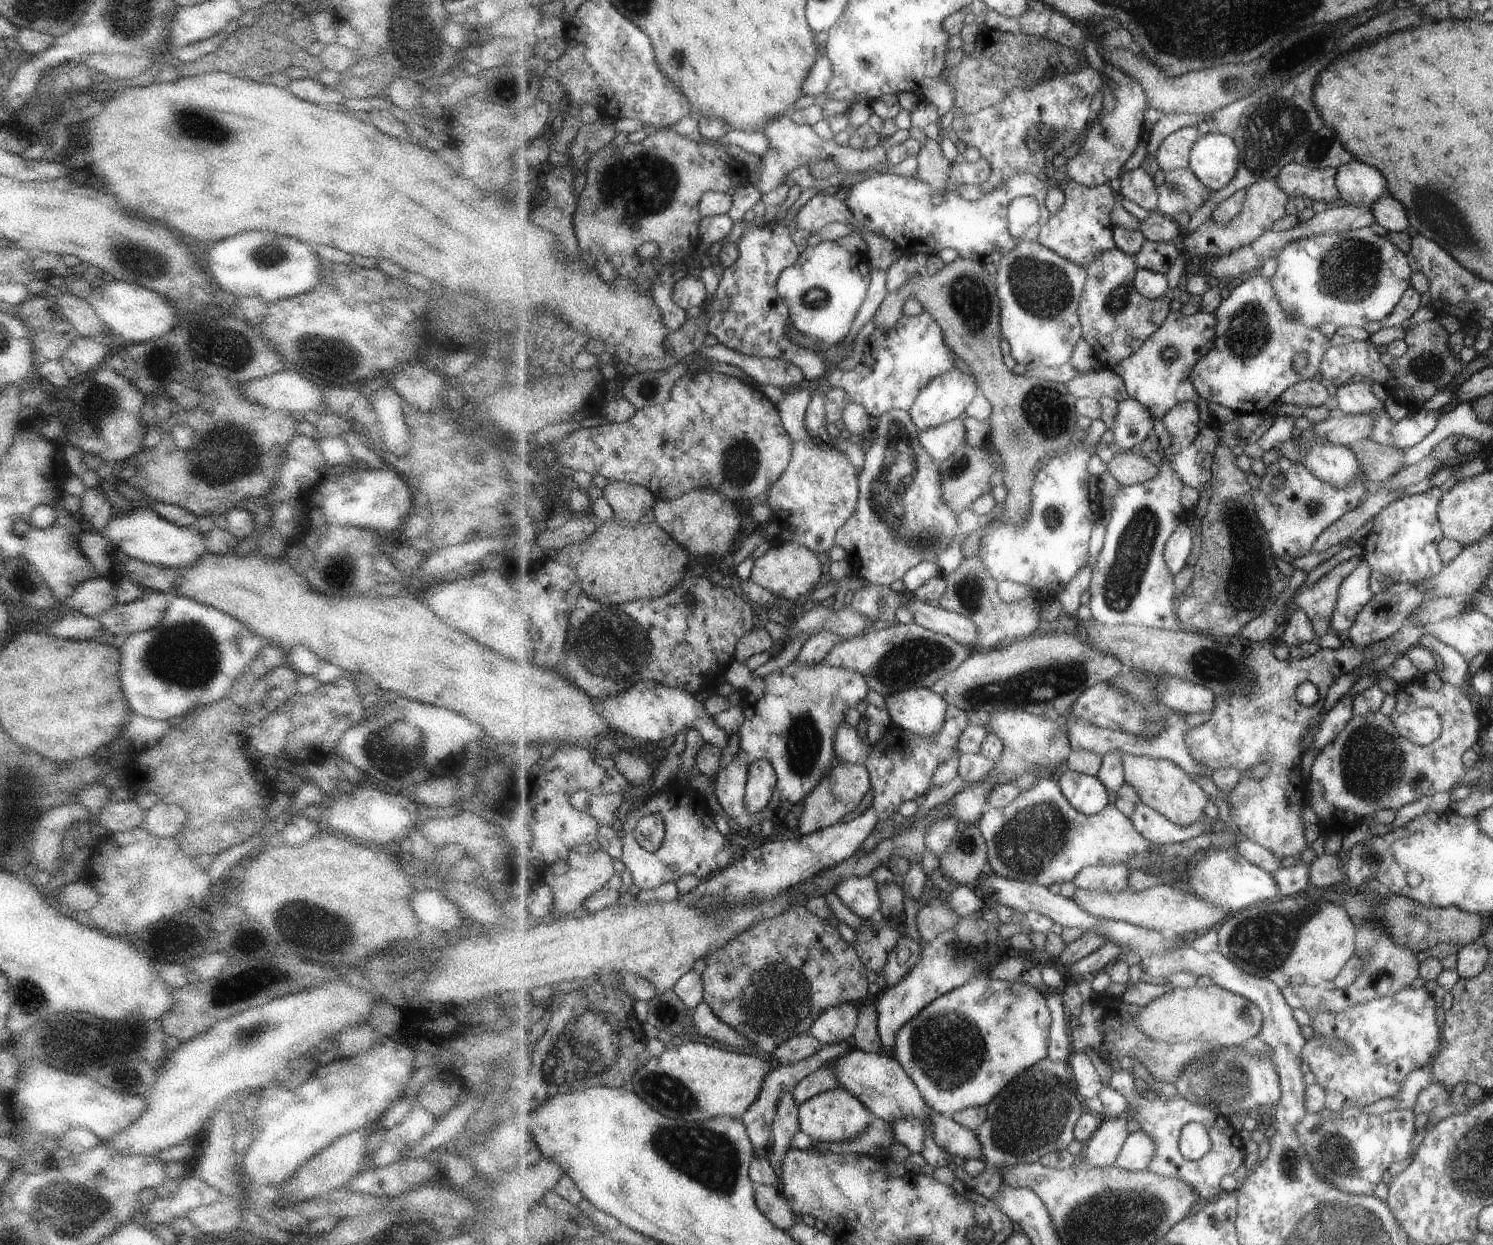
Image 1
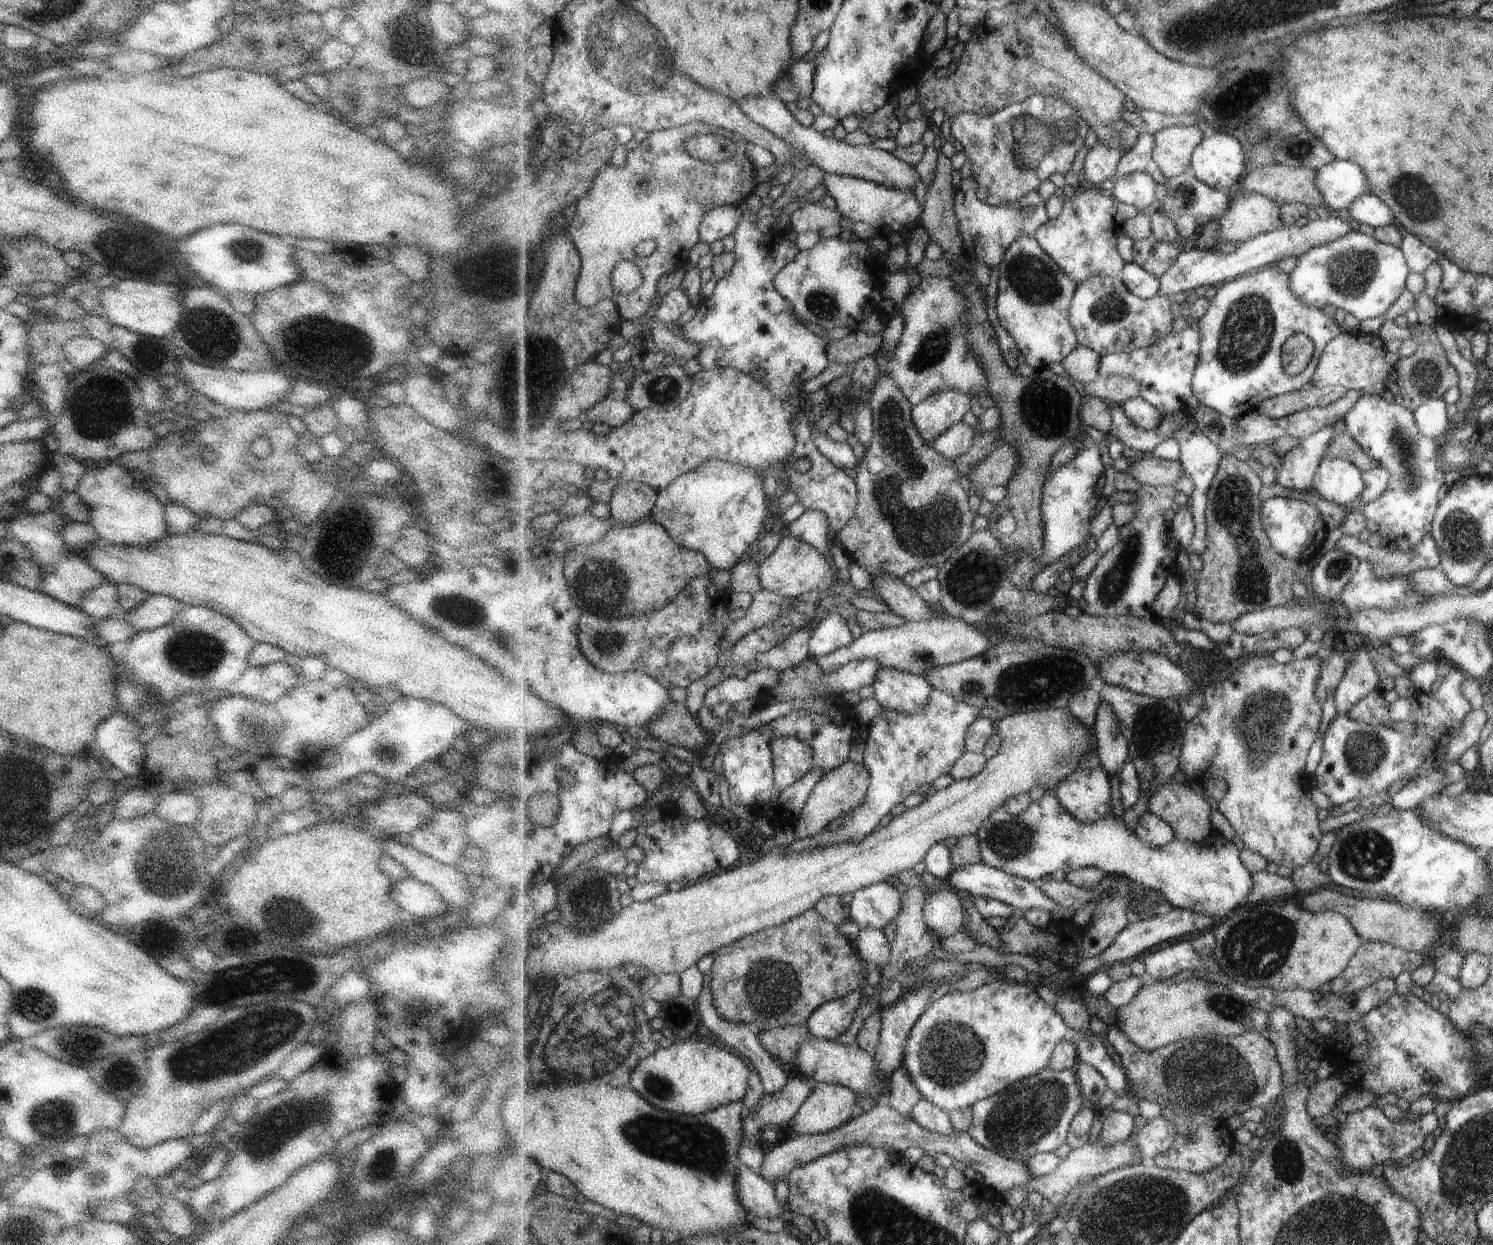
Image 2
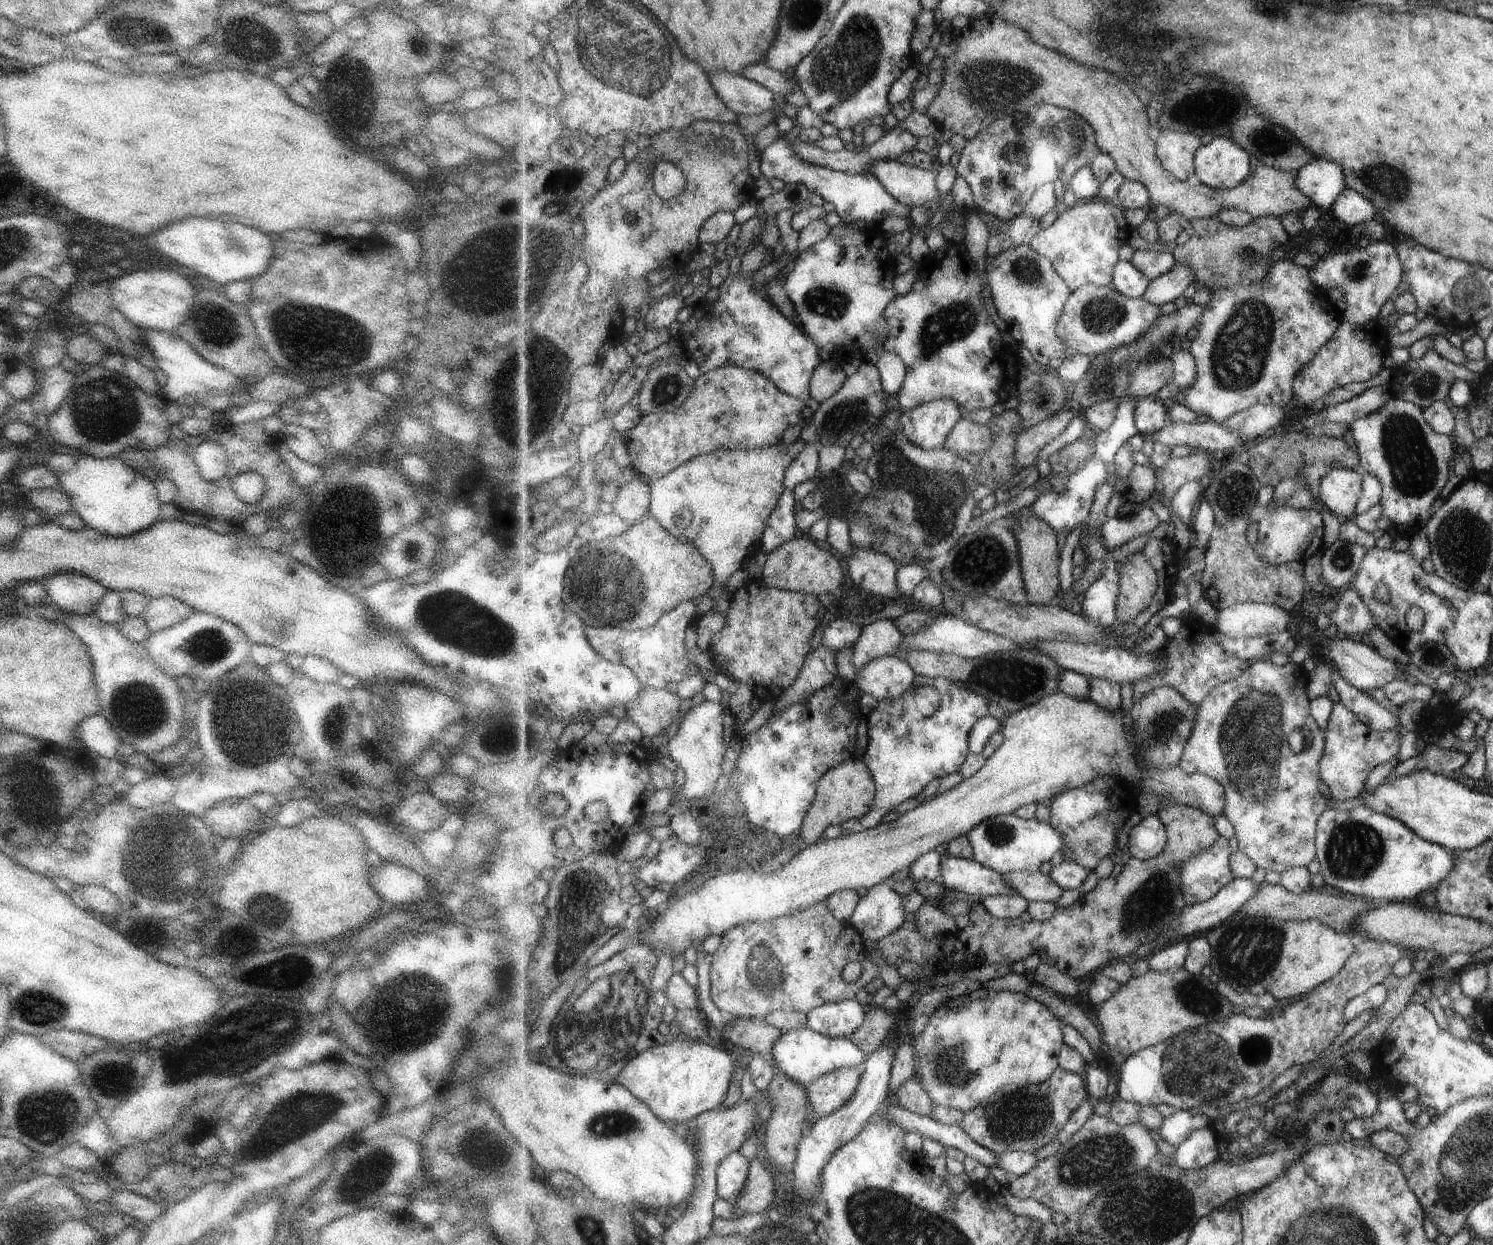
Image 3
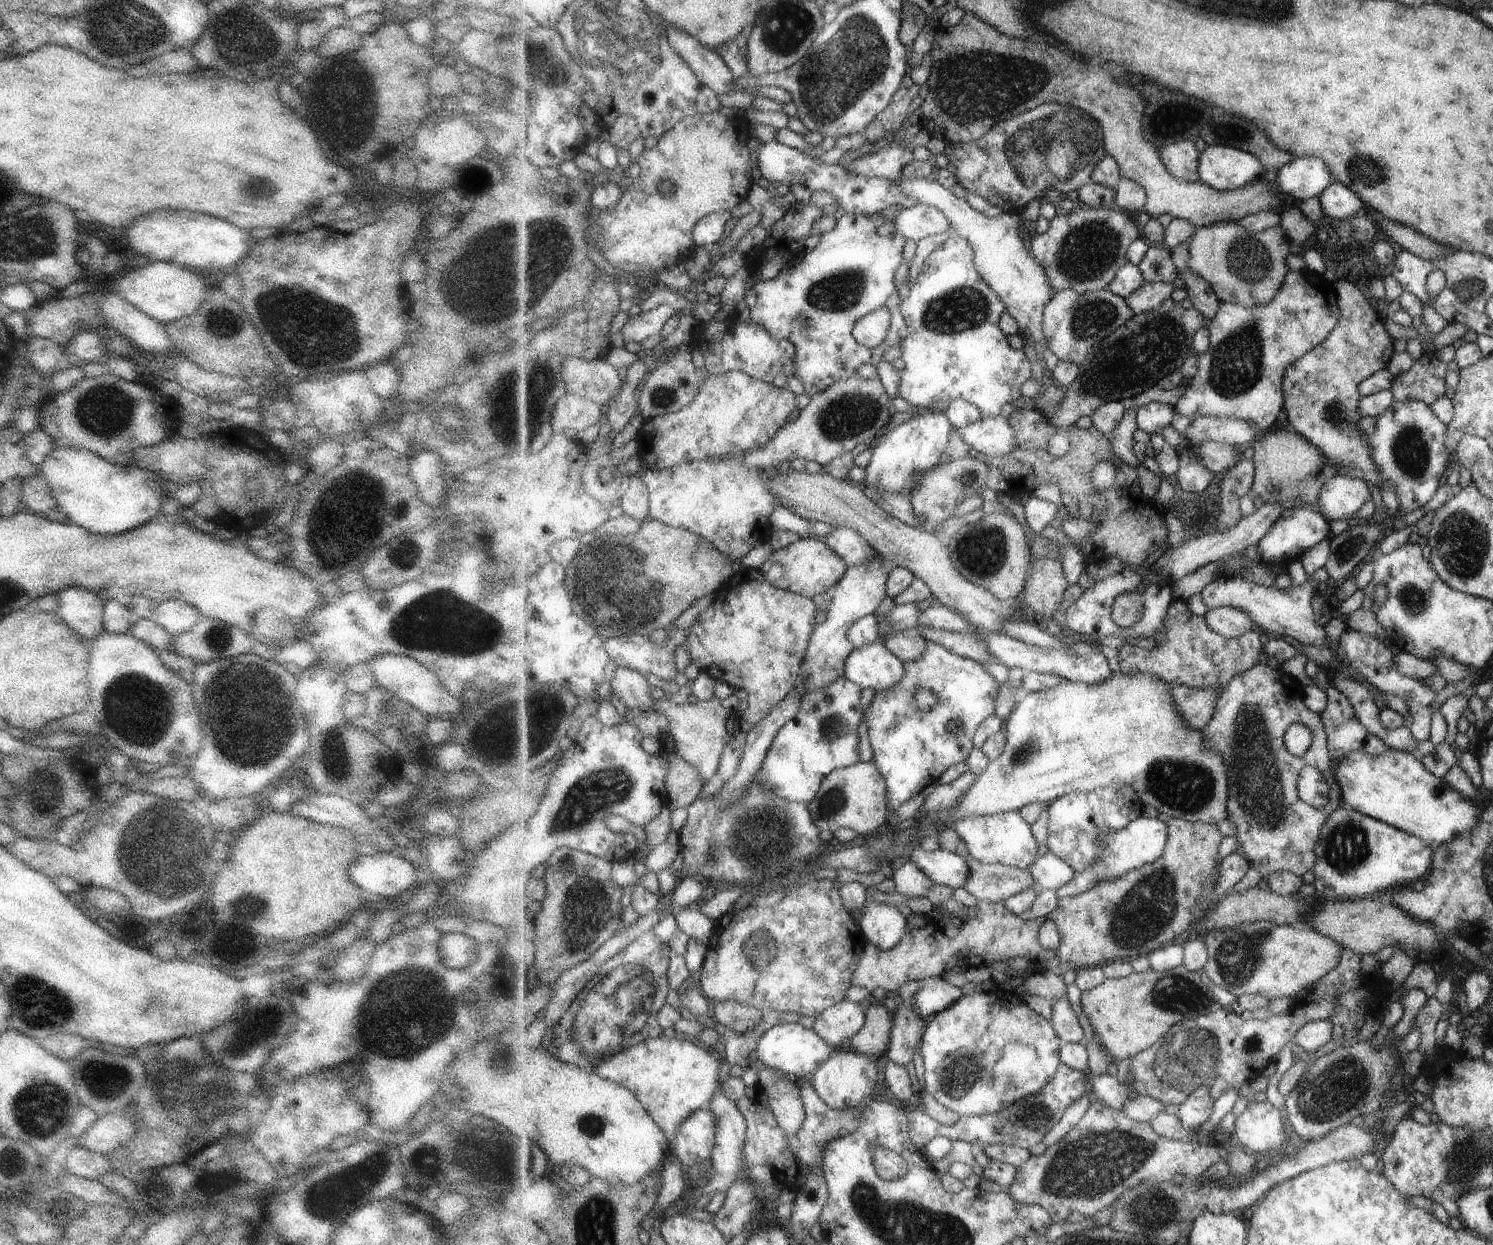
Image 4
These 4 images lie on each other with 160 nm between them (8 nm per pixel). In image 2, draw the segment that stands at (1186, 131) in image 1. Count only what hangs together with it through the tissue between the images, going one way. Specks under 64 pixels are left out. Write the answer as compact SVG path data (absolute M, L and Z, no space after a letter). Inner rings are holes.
M1203 125L1189 126L1172 126L1165 127L1157 131L1153 136L1157 144L1155 144L1155 152L1153 153L1154 167L1158 167L1160 172L1169 180L1173 176L1177 176L1192 168L1191 160L1195 152L1195 148L1203 142L1206 137L1203 136Z

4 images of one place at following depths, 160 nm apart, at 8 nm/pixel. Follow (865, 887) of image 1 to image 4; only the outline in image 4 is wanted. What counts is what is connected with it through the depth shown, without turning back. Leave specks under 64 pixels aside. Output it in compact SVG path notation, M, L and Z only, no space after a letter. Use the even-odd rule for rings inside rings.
M869 899L859 924L869 943L888 951L906 935L907 921L899 907L875 904Z

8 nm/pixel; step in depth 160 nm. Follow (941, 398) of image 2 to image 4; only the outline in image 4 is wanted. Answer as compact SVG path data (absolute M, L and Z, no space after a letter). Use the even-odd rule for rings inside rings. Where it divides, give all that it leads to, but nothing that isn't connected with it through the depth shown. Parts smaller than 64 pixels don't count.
M925 411L898 427L889 426L881 434L878 445L873 449L872 459L865 468L864 483L880 491L891 491L911 498L916 483L924 478L934 466L942 462L943 453L954 432L946 411Z

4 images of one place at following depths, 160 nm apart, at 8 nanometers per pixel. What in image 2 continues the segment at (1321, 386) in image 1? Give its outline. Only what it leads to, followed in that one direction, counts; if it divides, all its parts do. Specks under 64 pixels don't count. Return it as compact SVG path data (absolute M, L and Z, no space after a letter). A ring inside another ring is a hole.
M1311 382L1294 392L1265 400L1257 411L1261 415L1281 419L1306 409L1327 408L1348 393L1349 389L1343 388L1343 386L1333 387L1330 385L1319 388L1317 384Z

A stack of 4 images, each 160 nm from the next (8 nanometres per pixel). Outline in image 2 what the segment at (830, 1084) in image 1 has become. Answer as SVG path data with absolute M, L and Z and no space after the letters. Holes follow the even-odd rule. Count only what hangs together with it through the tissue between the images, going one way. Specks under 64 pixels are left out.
M809 1076L790 1078L785 1088L775 1096L766 1094L749 1113L745 1115L745 1136L742 1146L748 1146L759 1140L759 1132L769 1124L788 1127L792 1119L798 1114L805 1100L817 1088L817 1082Z

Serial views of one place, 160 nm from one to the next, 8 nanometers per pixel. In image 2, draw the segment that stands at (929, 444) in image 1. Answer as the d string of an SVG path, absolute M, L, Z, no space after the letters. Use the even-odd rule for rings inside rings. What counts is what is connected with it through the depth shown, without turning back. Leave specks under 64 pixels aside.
M960 421L943 432L938 440L931 442L931 448L939 452L941 456L945 456L953 465L963 454L970 452L976 442L975 428Z

